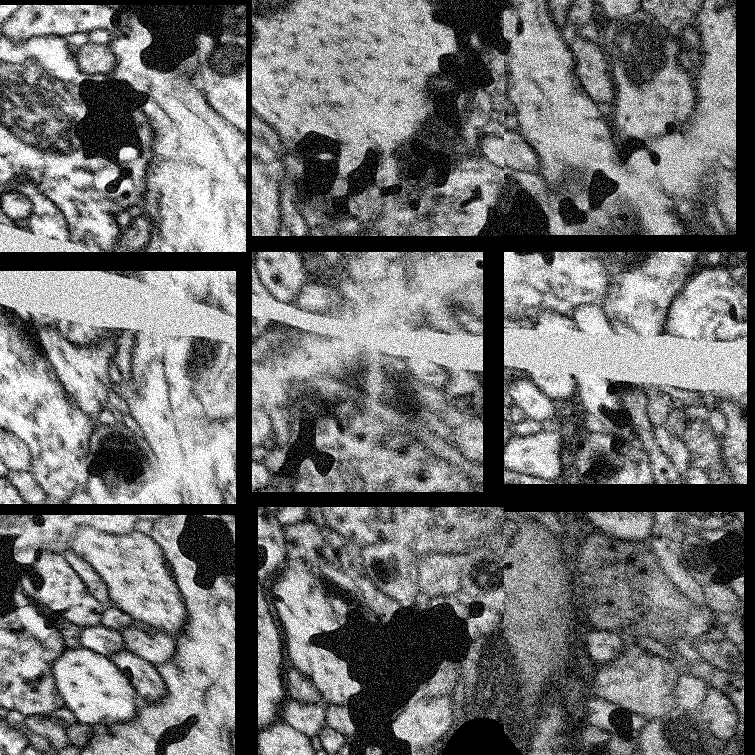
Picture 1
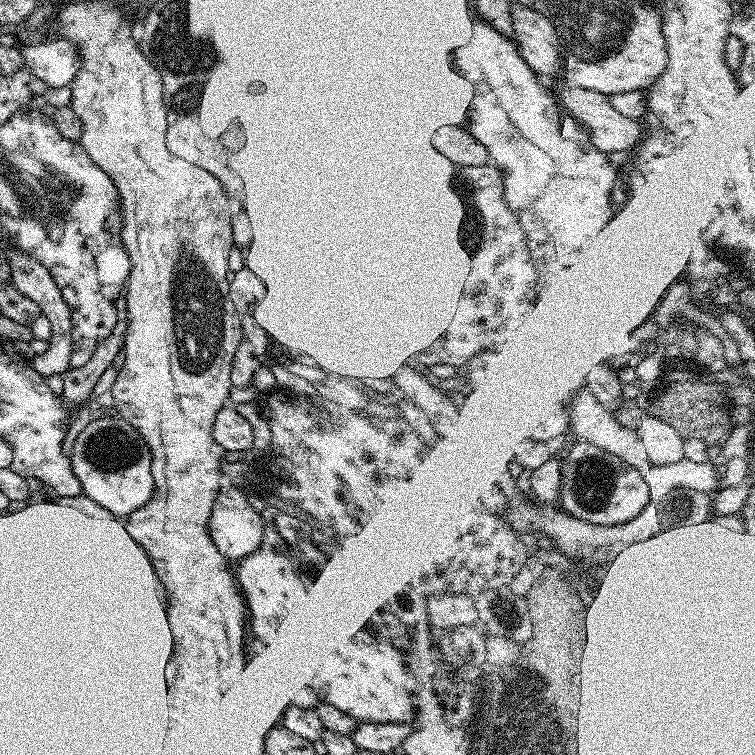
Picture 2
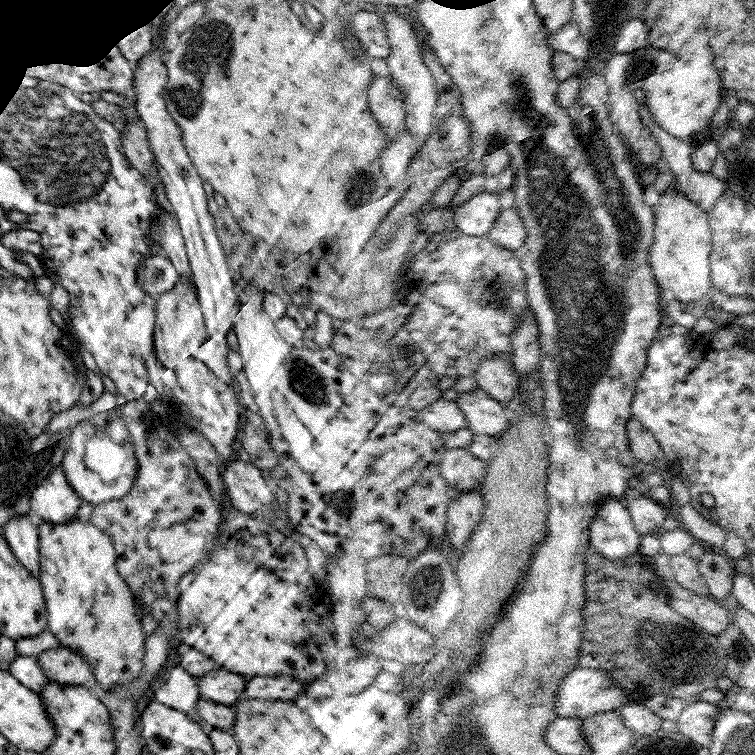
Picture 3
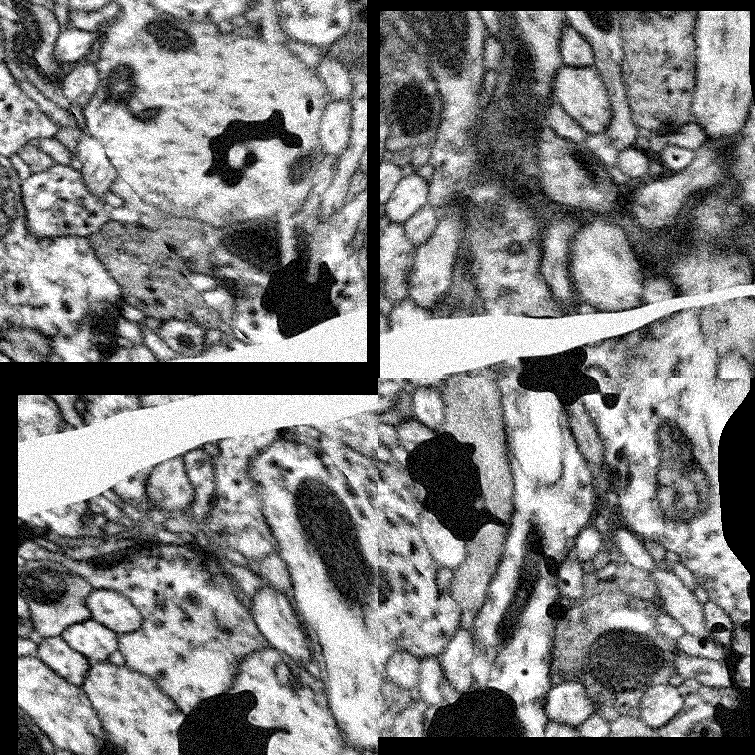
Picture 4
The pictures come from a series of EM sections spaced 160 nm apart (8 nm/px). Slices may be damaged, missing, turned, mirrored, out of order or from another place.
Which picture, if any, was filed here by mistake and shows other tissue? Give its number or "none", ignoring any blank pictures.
none

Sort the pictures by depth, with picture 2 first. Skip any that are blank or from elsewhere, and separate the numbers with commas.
2, 1, 3, 4

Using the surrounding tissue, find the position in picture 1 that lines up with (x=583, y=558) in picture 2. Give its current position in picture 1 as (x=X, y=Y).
(x=577, y=558)

